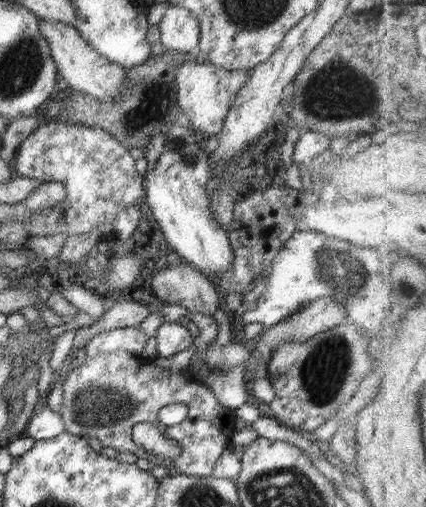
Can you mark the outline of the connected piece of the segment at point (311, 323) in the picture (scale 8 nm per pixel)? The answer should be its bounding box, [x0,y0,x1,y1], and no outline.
[256,296,348,361]

